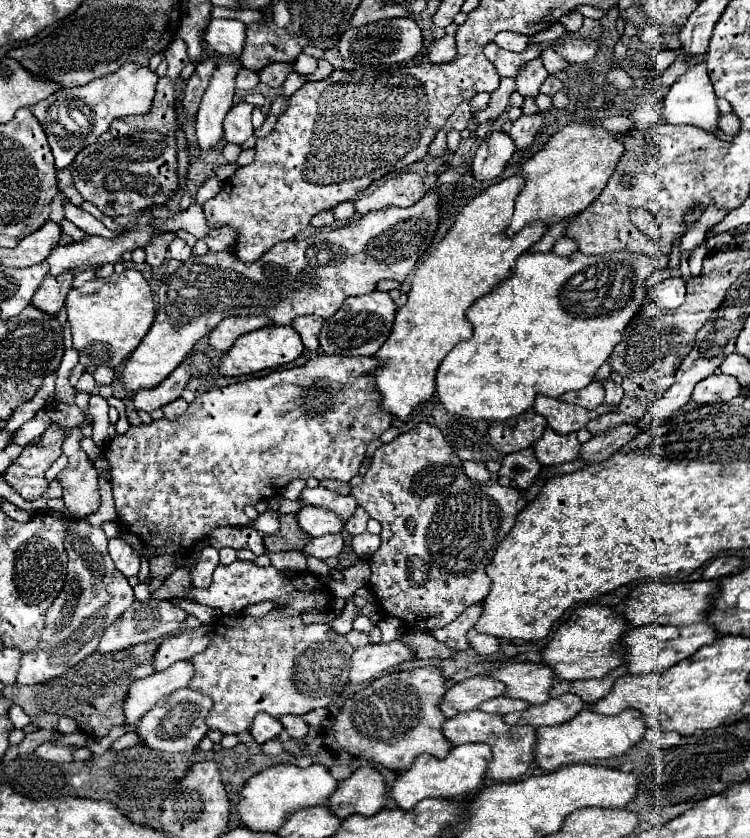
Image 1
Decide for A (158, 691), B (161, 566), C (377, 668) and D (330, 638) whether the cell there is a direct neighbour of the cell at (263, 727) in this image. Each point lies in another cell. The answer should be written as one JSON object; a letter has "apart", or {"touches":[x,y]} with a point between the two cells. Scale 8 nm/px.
{"A":"apart","B":"apart","C":"apart","D":{"touches":[262,712]}}

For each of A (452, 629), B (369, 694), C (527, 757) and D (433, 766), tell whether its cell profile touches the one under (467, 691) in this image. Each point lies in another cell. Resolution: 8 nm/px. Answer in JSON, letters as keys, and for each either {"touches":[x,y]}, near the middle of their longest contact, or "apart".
{"A":"apart","B":{"touches":[441,700]},"C":{"touches":[463,712]},"D":"apart"}

